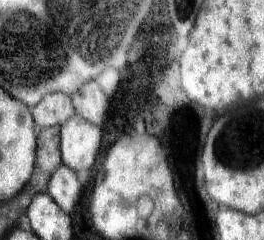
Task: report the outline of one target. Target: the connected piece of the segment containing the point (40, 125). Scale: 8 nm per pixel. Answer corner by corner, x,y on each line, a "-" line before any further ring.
51,93
43,98
38,105
31,107
30,111
38,131
53,127
61,128
65,122
74,116
77,109
70,96
65,93

